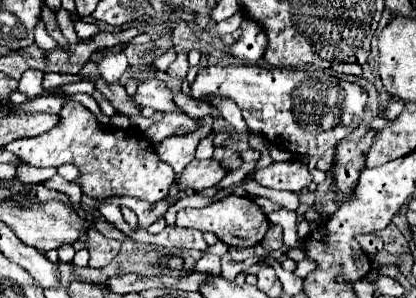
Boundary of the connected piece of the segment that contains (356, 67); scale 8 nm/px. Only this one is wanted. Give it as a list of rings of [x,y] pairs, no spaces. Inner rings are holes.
[[[332,63],[332,69],[338,74],[362,75],[362,66],[356,63]]]

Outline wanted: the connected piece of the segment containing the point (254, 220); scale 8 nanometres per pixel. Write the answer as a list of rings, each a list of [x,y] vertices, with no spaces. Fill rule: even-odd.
[[[228,195],[222,201],[212,203],[210,207],[204,209],[180,209],[176,215],[176,227],[188,227],[188,229],[196,229],[200,233],[214,233],[222,243],[226,243],[228,247],[236,247],[236,249],[246,249],[246,247],[254,247],[258,245],[266,231],[270,229],[270,221],[268,217],[262,213],[262,209],[250,199],[250,197],[238,197],[238,195]]]

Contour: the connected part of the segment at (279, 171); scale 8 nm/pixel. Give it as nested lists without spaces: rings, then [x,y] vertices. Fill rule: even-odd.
[[[286,161],[286,163],[272,163],[262,169],[254,169],[246,175],[248,179],[254,179],[262,187],[268,189],[282,189],[282,191],[294,191],[300,193],[304,187],[310,185],[312,177],[308,173],[308,167],[298,161]]]

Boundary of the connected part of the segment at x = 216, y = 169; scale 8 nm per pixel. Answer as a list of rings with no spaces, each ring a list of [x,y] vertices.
[[[206,159],[206,161],[190,161],[184,171],[178,177],[178,187],[180,189],[192,189],[192,191],[200,191],[212,185],[218,185],[220,179],[226,175],[226,171],[220,167],[220,163],[216,159]]]

